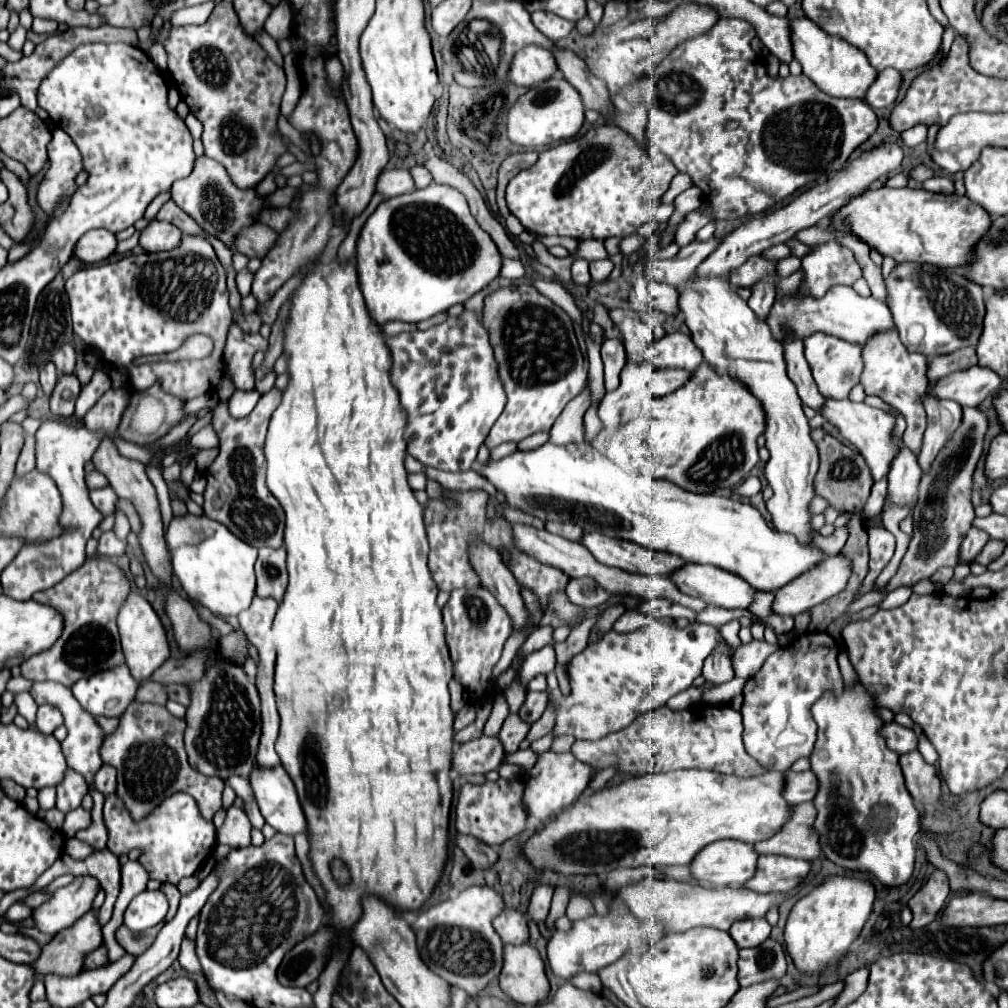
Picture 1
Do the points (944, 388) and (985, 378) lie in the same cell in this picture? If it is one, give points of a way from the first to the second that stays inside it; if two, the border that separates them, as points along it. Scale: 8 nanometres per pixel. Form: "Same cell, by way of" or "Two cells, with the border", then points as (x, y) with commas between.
Same cell, by way of (964, 383)

